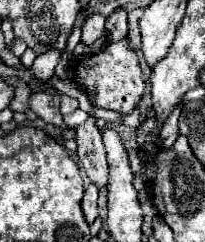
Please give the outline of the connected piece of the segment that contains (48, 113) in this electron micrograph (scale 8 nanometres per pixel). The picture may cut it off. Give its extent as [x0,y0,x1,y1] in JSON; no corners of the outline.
[30,92,66,128]

